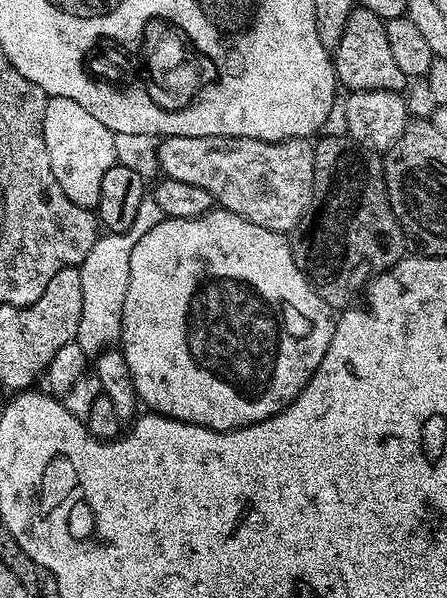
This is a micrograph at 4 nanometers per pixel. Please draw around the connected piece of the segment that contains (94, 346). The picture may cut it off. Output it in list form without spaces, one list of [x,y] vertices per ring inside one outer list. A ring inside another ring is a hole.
[[[144,199],[142,206],[138,206],[138,214],[130,230],[97,235],[94,246],[90,246],[90,254],[86,254],[78,266],[82,278],[82,318],[78,322],[75,343],[80,344],[89,357],[99,356],[104,349],[113,347],[120,340],[126,286],[130,282],[130,254],[134,246],[138,246],[138,238],[154,230],[161,218],[158,202]]]

